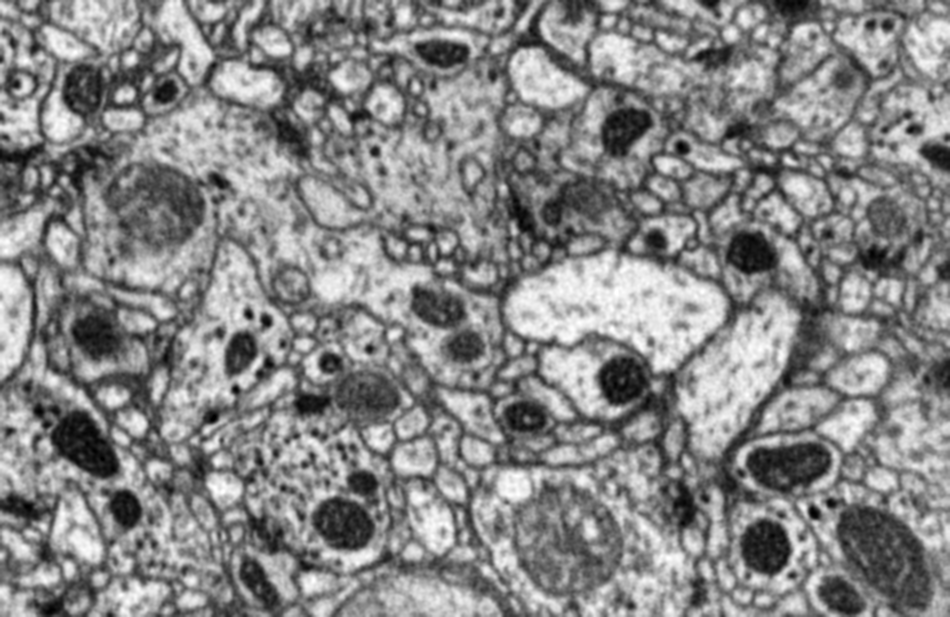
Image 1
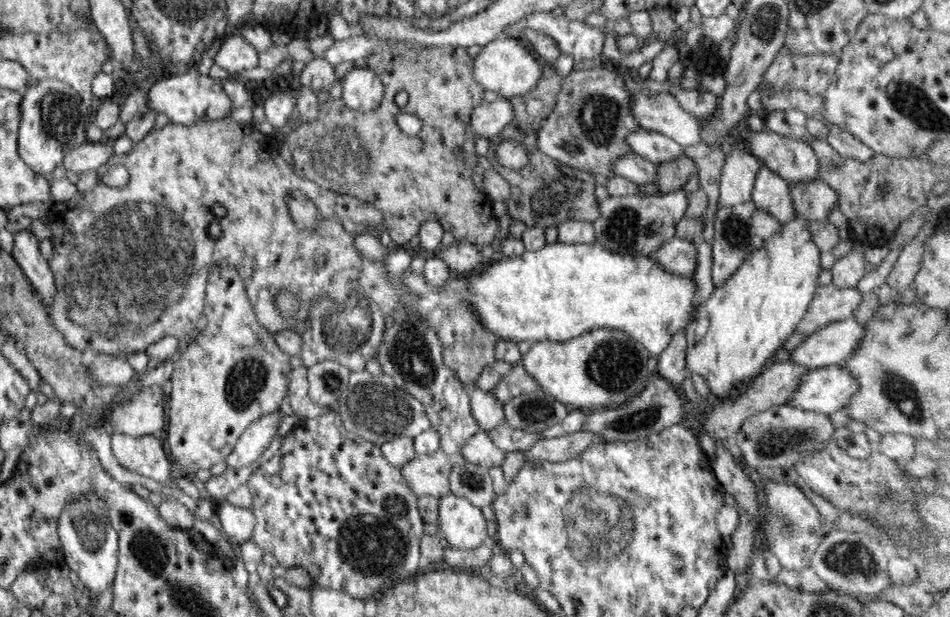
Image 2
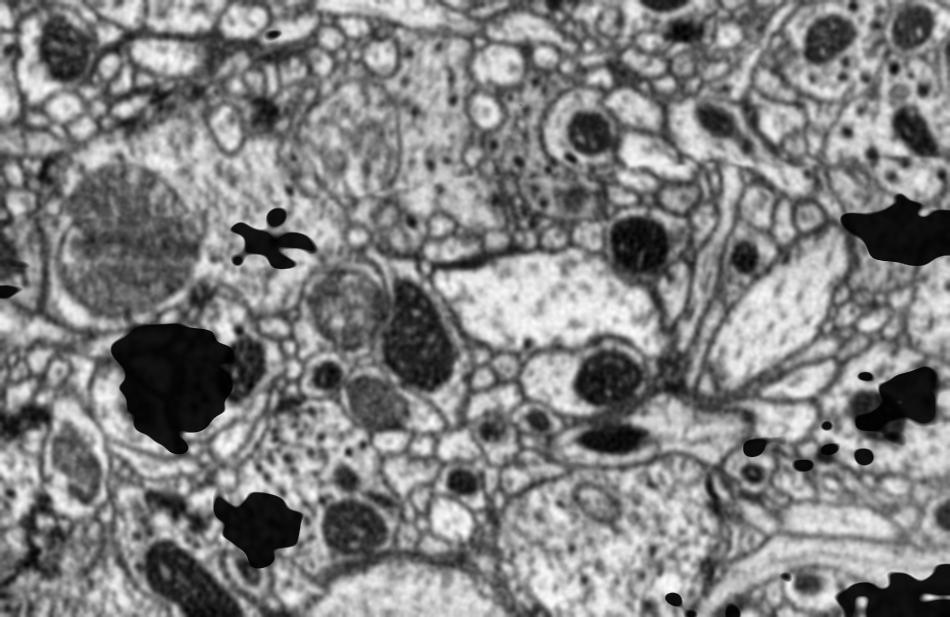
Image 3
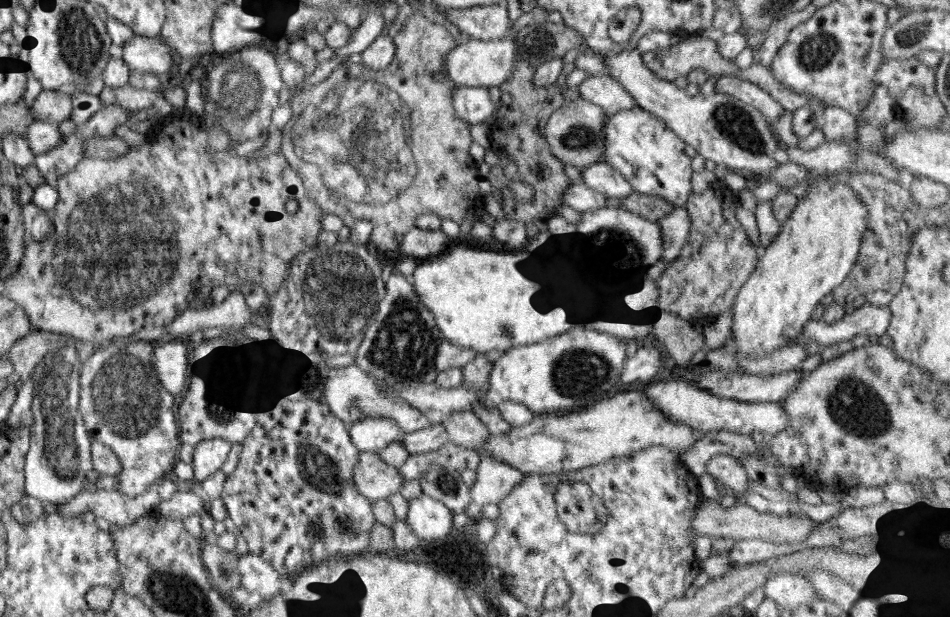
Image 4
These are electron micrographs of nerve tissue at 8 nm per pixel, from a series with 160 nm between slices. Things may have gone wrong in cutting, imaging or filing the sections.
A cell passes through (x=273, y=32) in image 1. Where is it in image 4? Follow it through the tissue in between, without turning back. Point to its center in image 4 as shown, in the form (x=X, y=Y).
(x=233, y=28)

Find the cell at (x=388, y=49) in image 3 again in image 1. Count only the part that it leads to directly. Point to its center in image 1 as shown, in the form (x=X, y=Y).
(x=385, y=103)

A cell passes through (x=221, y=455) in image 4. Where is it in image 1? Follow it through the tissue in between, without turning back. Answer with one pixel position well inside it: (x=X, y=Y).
(x=284, y=379)

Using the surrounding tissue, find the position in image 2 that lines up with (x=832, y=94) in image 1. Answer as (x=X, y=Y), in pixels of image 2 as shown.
(x=804, y=57)

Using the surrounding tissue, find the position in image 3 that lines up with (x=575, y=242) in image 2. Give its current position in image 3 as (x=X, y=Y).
(x=596, y=248)

